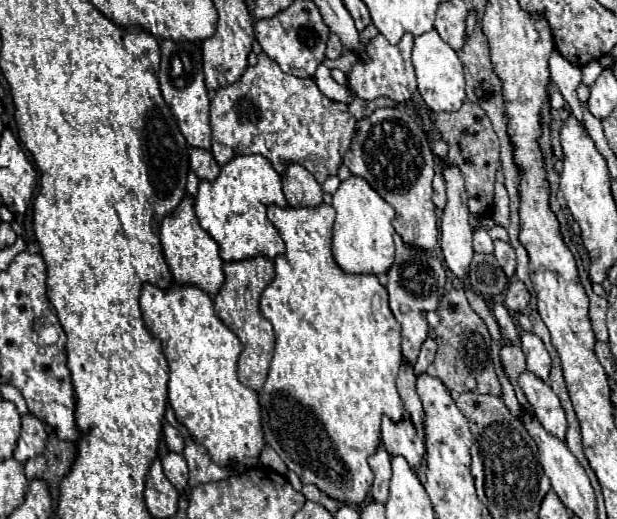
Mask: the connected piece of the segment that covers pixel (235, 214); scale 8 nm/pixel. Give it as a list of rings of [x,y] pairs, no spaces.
[[[259,154],[235,156],[221,168],[221,174],[215,182],[199,184],[195,216],[199,218],[201,228],[217,242],[219,256],[225,262],[247,260],[257,254],[275,260],[277,256],[285,254],[285,242],[267,220],[267,208],[273,204],[287,208],[287,200],[281,190],[281,176]]]

